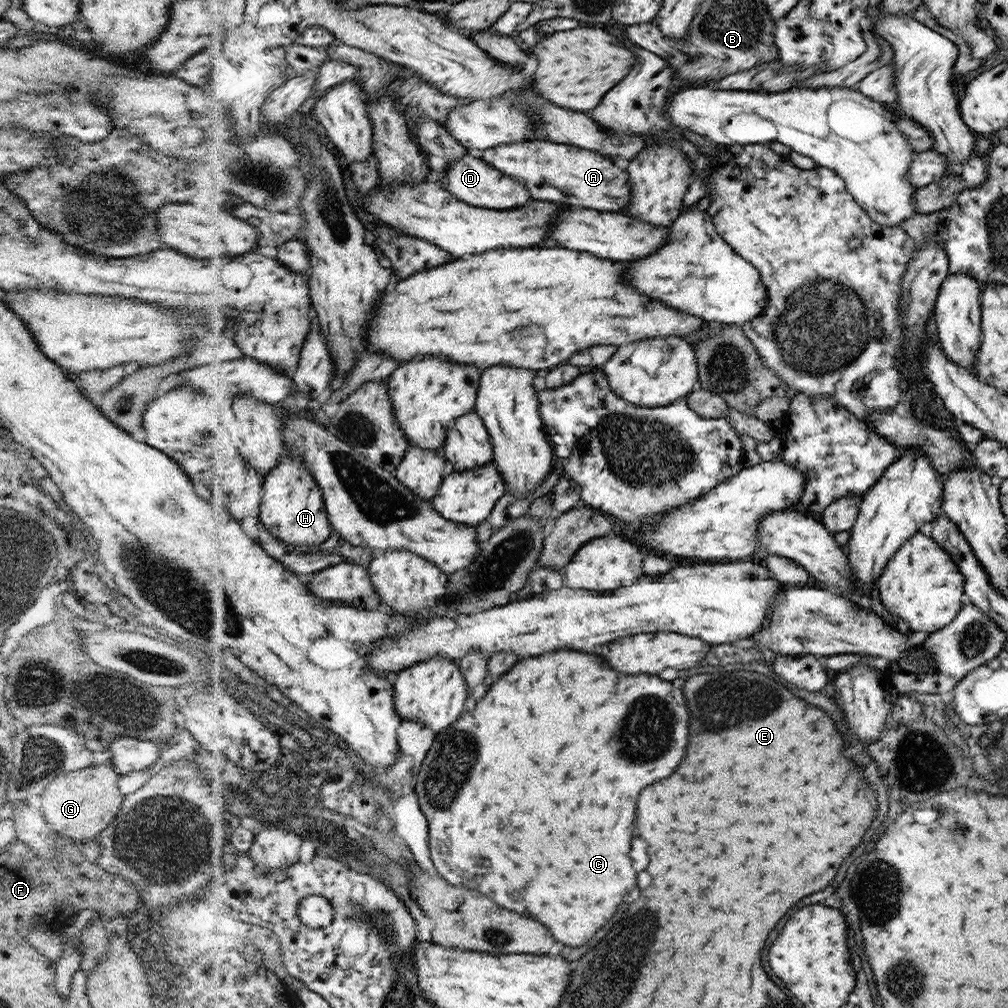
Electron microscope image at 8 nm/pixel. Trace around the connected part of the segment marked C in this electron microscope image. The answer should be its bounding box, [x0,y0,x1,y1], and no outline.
[416,650,688,946]

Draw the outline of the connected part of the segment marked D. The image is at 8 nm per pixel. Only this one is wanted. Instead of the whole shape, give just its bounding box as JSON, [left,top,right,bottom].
[444,152,532,210]

